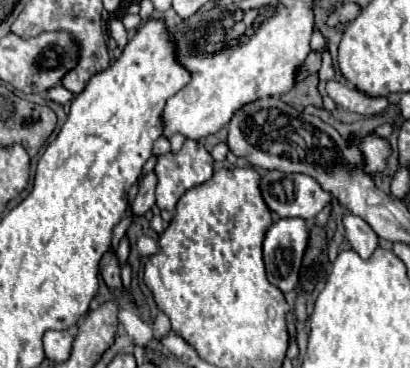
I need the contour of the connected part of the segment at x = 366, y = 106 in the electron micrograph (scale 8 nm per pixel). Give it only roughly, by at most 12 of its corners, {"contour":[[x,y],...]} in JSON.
{"contour":[[327,81],[327,95],[343,109],[375,115],[387,109],[385,97]]}

